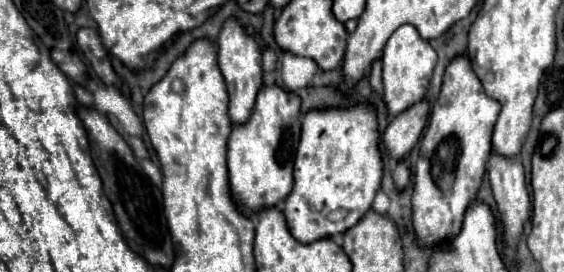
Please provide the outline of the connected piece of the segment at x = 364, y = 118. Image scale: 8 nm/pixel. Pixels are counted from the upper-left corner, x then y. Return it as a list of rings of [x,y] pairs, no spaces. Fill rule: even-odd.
[[[358,104],[354,108],[338,110],[310,110],[302,120],[300,146],[294,162],[294,188],[282,204],[286,224],[290,234],[300,244],[310,244],[322,238],[332,238],[344,234],[372,208],[372,200],[380,188],[382,180],[382,156],[378,150],[378,122],[376,110],[370,104]]]

